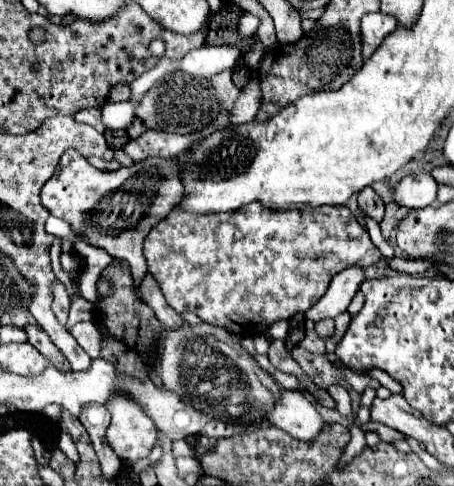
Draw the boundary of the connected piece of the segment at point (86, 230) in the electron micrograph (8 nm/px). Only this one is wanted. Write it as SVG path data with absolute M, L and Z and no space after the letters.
M66 151L56 175L42 189L42 203L54 217L68 221L82 241L104 249L114 259L126 261L140 297L138 287L146 275L142 243L148 231L180 203L182 187L176 159L150 157L142 163L120 167L114 173L104 173L94 169L78 151Z

